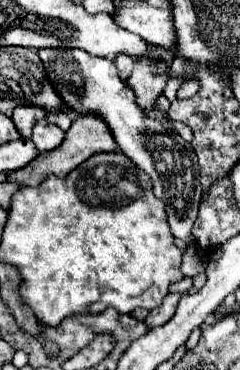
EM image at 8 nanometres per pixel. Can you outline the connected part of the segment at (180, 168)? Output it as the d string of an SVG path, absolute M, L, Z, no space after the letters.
M40 49L38 55L50 83L54 83L54 89L58 91L60 99L64 99L66 107L78 115L94 113L106 121L118 149L152 177L154 195L166 203L172 235L182 239L186 245L194 245L192 225L198 215L202 187L198 159L192 145L172 131L170 123L148 117L136 105L134 91L120 81L114 61L92 57L82 49Z

